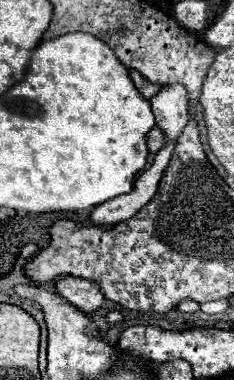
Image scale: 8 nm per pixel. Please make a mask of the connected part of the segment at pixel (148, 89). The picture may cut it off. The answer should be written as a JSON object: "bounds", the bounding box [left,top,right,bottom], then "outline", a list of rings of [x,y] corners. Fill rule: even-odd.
{"bounds":[128,69,160,99],"outline":[[[128,69],[128,75],[130,75],[130,79],[134,81],[134,85],[136,85],[136,89],[140,91],[142,97],[150,99],[150,97],[156,95],[156,91],[160,91],[158,85],[152,85],[150,81],[144,81],[144,77],[140,77],[140,73],[136,73],[134,69]]]}

